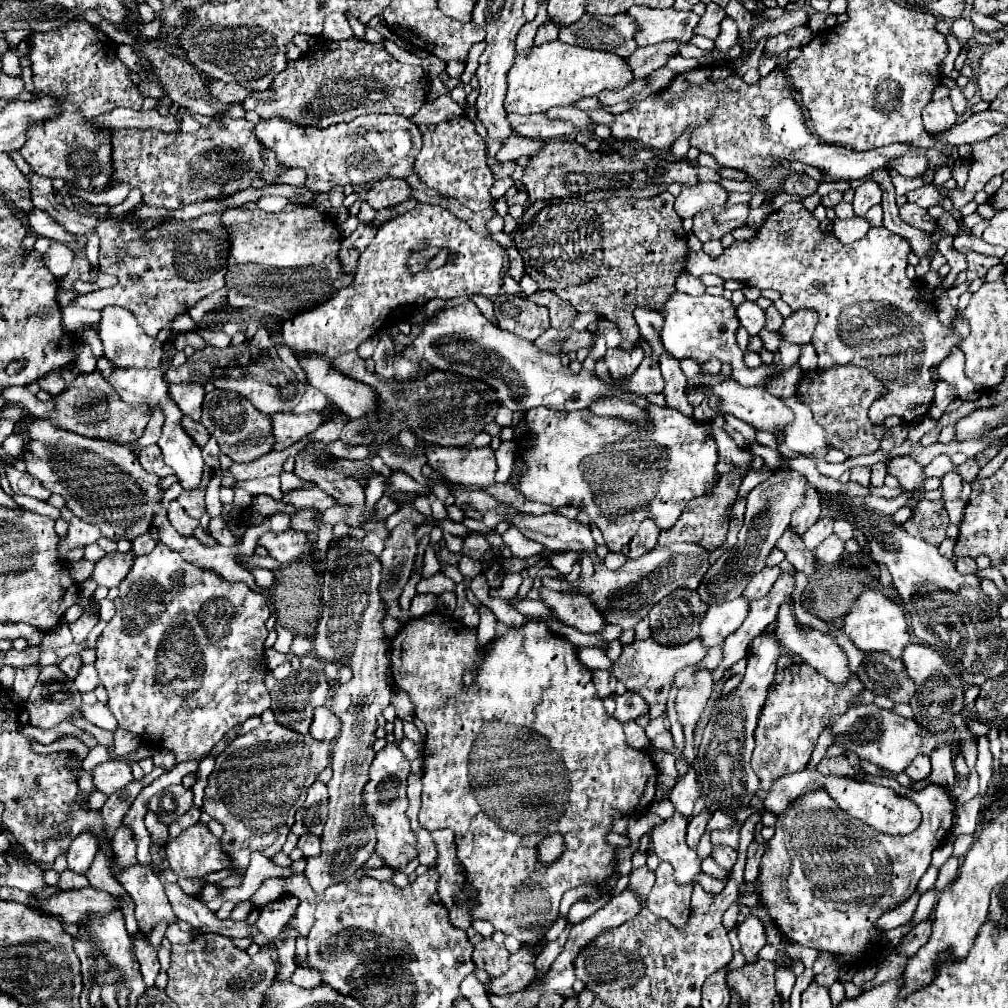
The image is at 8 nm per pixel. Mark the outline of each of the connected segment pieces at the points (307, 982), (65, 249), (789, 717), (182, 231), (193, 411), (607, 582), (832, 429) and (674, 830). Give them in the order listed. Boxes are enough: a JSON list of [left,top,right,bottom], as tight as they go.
[[293,969,321,989],[41,241,73,277],[751,663,863,799],[31,173,229,337],[169,383,203,421],[575,543,707,629],[797,365,887,457],[651,811,701,885]]

